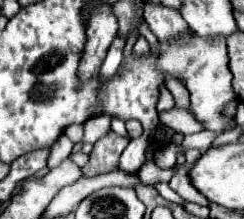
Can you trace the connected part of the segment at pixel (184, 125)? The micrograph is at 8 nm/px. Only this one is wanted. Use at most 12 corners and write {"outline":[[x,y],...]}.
{"outline":[[178,107],[160,113],[160,121],[182,135],[198,133],[204,125]]}

